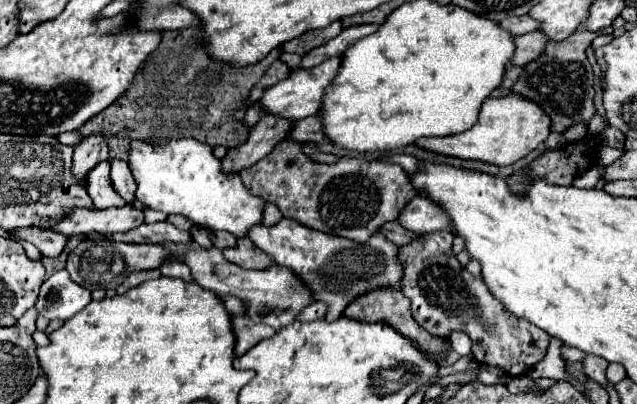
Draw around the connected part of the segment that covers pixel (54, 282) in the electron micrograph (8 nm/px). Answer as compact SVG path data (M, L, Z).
M62 269L50 275L40 289L36 311L46 319L70 319L92 301L90 291L76 285L70 275Z

